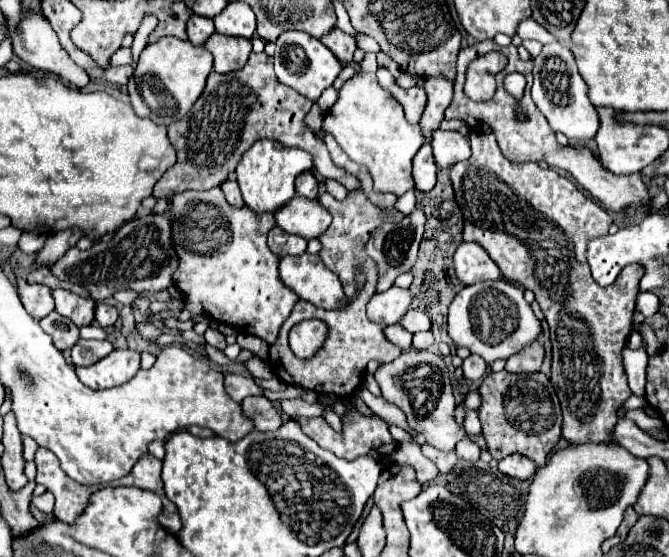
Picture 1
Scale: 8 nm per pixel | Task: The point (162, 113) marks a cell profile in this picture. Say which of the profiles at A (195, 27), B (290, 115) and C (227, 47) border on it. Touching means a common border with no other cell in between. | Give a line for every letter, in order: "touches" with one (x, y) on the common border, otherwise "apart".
A: touches (194, 44)
B: touches (194, 101)
C: touches (211, 55)

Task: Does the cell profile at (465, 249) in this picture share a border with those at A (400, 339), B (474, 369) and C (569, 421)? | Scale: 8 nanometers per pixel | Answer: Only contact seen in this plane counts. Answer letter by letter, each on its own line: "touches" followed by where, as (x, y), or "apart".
A: apart
B: apart
C: touches (488, 255)

